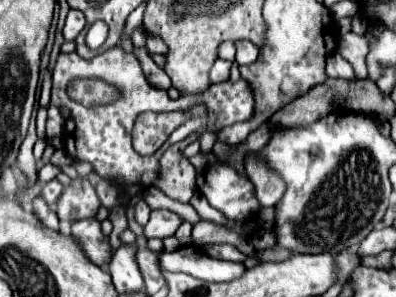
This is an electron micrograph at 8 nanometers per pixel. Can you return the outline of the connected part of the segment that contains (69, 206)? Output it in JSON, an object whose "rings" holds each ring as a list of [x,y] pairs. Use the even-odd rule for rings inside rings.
{"rings":[[[82,173],[82,179],[74,179],[70,187],[64,189],[60,201],[58,201],[58,217],[60,217],[60,233],[70,235],[70,225],[80,219],[96,217],[100,209],[100,199],[86,179],[86,173]]]}

